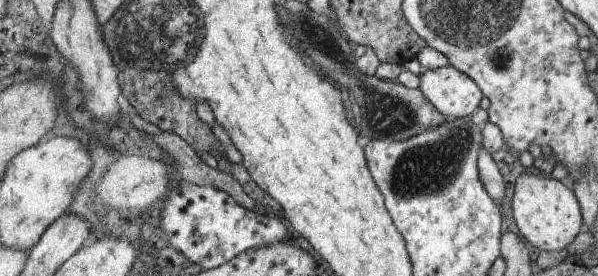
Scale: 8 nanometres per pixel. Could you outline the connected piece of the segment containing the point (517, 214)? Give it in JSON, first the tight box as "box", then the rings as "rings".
{"box":[511,170,581,251],"rings":[[[524,170],[514,182],[511,201],[513,221],[515,221],[521,237],[537,247],[539,251],[557,251],[580,233],[581,216],[578,201],[573,193],[561,185],[561,181],[547,178],[543,173]]]}

